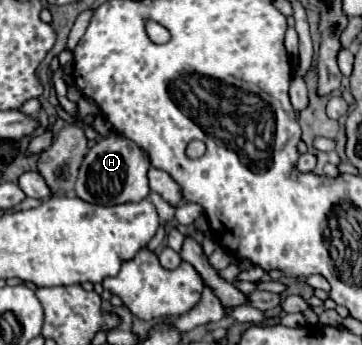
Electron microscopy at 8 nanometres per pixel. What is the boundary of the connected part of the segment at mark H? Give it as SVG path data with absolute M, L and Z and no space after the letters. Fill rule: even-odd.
M109 135L95 143L83 165L79 169L79 177L75 183L75 193L87 203L93 205L121 205L121 203L137 203L147 197L147 169L149 157L143 149L139 149L131 139L123 135Z

